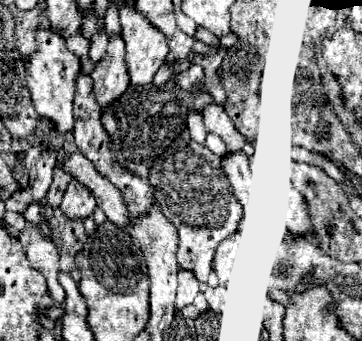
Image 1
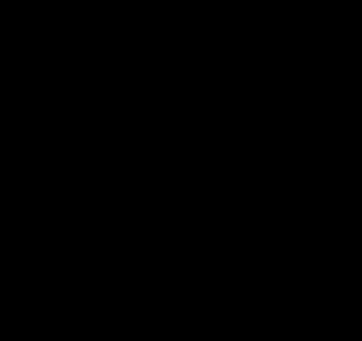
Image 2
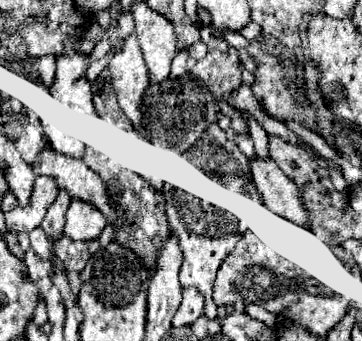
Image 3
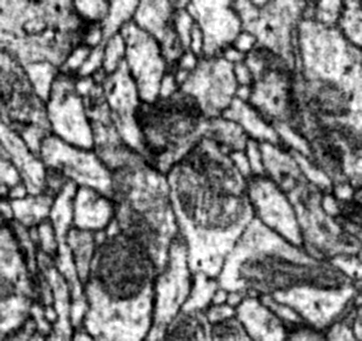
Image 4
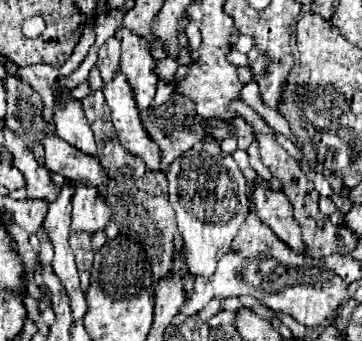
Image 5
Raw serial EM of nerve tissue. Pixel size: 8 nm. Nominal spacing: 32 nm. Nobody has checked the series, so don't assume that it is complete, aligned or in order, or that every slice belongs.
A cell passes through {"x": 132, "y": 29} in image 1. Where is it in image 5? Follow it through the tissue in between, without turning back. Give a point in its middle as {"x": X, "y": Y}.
{"x": 137, "y": 68}

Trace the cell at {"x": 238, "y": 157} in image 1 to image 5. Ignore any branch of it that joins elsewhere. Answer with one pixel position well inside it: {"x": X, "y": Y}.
{"x": 272, "y": 206}

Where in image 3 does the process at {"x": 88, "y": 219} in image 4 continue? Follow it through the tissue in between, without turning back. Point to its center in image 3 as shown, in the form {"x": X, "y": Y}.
{"x": 83, "y": 223}

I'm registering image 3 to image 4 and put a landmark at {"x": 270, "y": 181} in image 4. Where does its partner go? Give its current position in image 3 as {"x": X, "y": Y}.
{"x": 277, "y": 170}

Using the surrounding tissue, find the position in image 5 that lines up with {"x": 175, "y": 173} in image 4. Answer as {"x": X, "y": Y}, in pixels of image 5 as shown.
{"x": 175, "y": 170}

